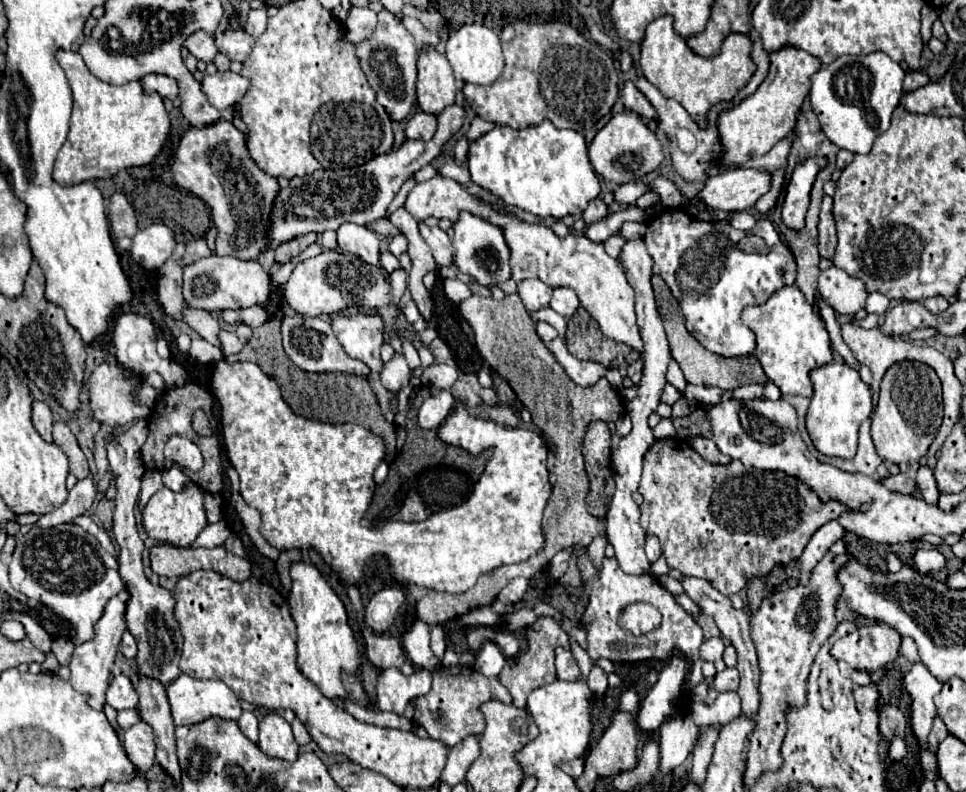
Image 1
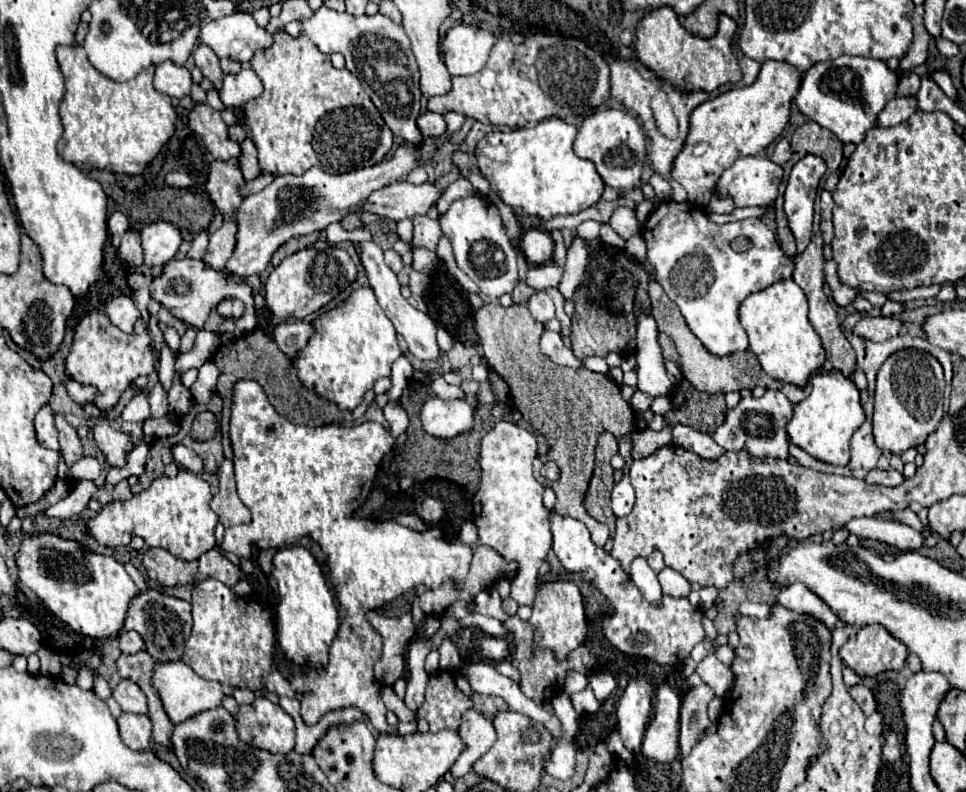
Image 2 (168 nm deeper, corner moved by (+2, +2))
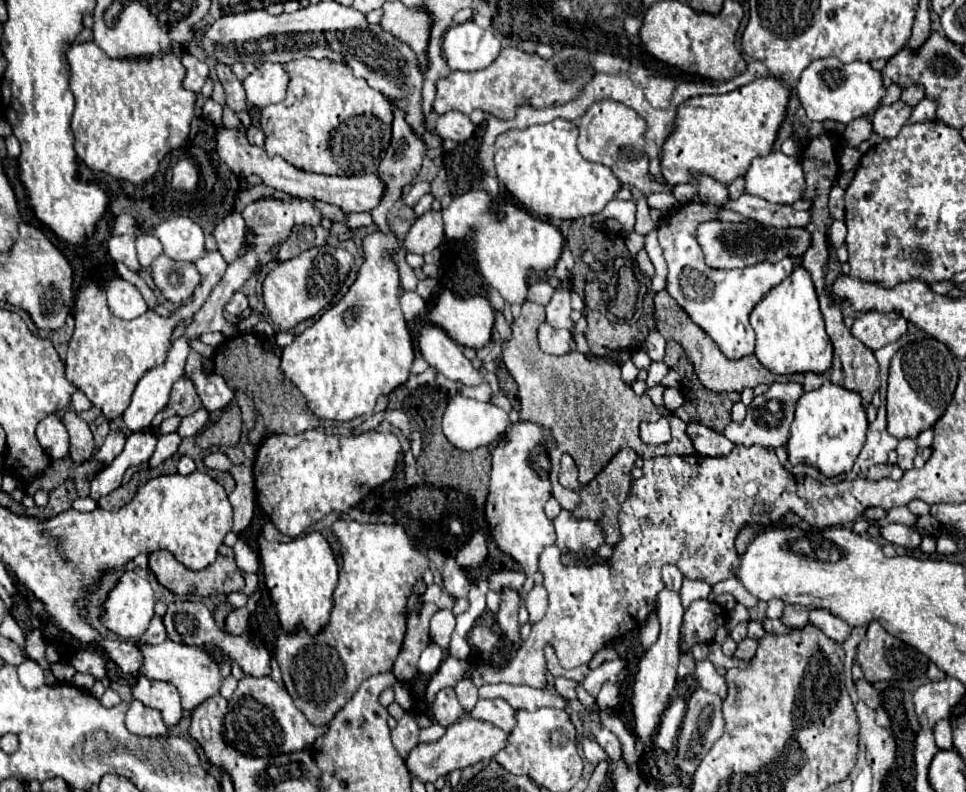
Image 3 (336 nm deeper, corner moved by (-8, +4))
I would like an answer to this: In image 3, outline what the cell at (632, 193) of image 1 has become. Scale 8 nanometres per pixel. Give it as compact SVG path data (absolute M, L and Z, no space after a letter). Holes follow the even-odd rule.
M676 185L674 189L672 189L672 195L676 197L676 201L678 203L690 203L692 201L692 197L694 197L694 193L696 193L696 187L694 185Z

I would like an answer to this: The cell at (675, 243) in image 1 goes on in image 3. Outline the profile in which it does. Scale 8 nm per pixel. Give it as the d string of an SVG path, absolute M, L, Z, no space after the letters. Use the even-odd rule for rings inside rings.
M690 201L672 211L666 217L666 225L658 227L658 241L668 263L666 291L678 301L690 319L716 341L728 359L742 359L754 353L756 335L748 323L750 311L764 293L768 293L792 273L794 259L784 257L778 263L756 263L742 269L712 269L704 263L704 253L700 251L700 243L696 239L696 227L708 219L720 219L722 223L750 223L748 217L724 207L712 207L710 203Z

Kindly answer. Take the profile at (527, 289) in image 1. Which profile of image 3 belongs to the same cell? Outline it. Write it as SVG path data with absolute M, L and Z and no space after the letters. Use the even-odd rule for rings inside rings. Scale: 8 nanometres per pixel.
M568 289L554 291L550 303L546 305L546 323L550 323L552 327L572 329L570 313L572 313L572 307L570 307L570 291Z

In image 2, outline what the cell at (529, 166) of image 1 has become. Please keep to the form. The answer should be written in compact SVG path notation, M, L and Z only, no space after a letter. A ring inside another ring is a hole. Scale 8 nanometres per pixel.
M558 117L544 119L516 131L492 131L476 147L476 161L490 189L510 207L544 219L576 215L602 197L604 181L592 161L580 159L574 149L576 127Z

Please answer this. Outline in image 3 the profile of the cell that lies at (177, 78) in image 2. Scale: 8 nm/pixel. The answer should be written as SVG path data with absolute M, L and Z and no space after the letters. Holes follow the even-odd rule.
M184 53L182 55L182 65L186 69L186 77L184 77L184 87L192 93L200 93L206 77L208 77L208 65L200 59L196 59L194 55L190 53Z

